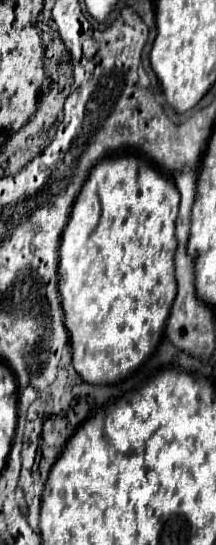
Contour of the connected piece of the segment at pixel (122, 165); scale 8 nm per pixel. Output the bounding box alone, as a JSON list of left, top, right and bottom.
[59,154,179,384]

